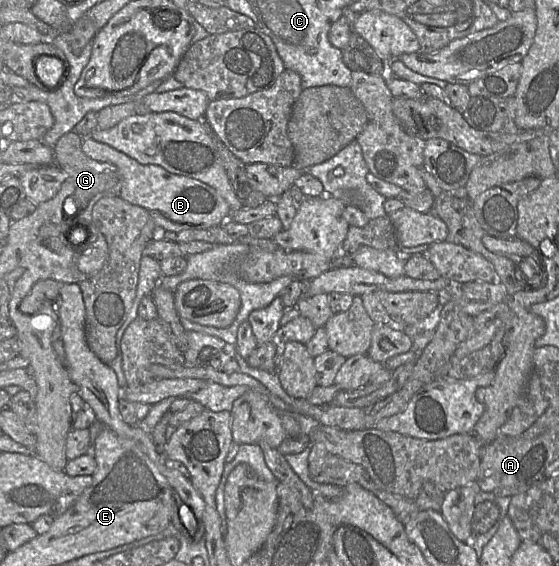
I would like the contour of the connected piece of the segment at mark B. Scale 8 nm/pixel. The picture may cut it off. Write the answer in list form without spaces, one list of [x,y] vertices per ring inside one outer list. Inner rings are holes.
[[[83,137],[82,151],[90,158],[114,165],[122,176],[118,197],[145,208],[159,232],[201,229],[220,225],[230,218],[231,209],[218,192],[201,181],[173,174],[159,165],[140,164],[126,154],[91,137]]]

